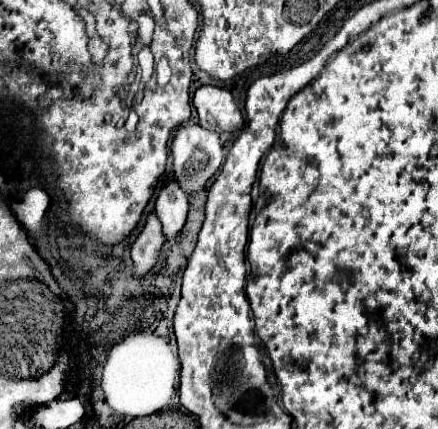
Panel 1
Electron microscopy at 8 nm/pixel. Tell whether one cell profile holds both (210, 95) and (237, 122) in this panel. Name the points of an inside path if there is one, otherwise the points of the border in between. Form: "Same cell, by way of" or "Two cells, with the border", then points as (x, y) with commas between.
Same cell, by way of (218, 112)

